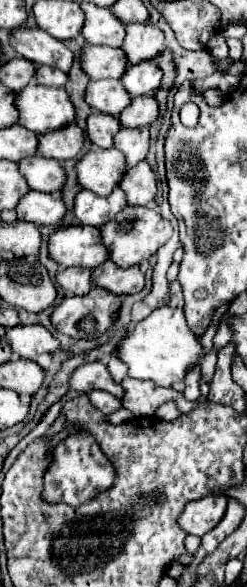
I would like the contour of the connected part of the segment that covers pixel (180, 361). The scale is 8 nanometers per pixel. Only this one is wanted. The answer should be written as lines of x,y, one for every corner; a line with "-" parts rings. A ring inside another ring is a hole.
168,305
152,311
144,321
140,321
132,333
122,337
116,347
118,359
128,365
128,375
136,379
150,379
156,385
170,387
174,381
182,381
188,367
200,363
204,351
200,339
188,329
184,311
180,307
172,309

